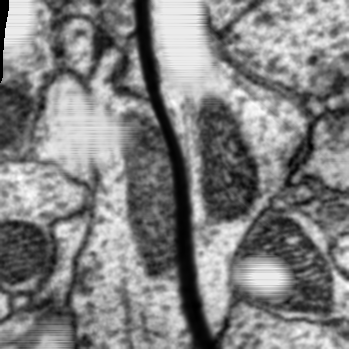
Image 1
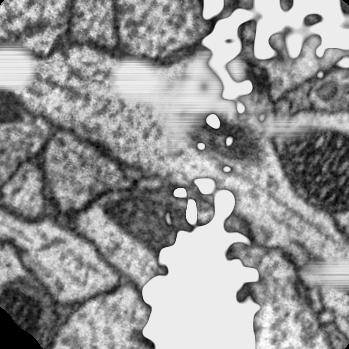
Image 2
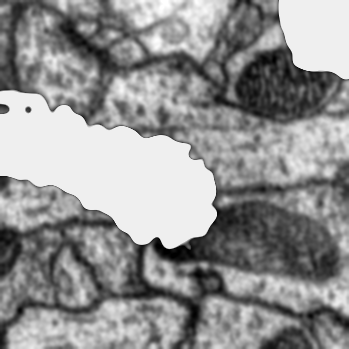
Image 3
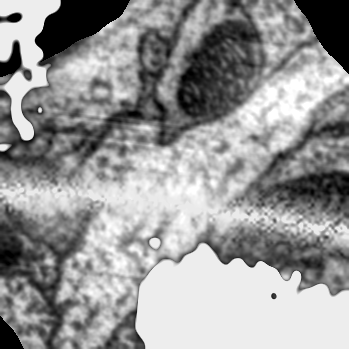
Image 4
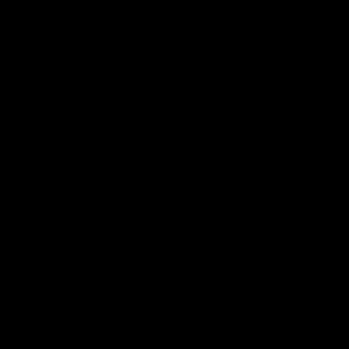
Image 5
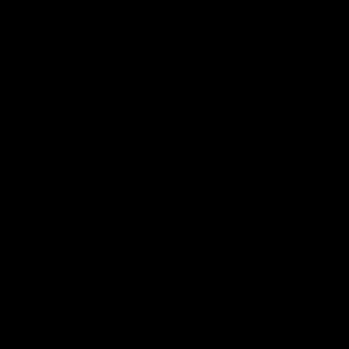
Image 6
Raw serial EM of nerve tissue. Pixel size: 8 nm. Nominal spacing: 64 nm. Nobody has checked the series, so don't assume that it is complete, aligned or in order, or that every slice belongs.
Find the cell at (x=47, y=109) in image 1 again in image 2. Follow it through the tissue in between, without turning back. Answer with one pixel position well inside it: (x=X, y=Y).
(x=70, y=268)

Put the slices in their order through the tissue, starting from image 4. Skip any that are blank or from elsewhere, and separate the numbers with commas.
4, 3, 2, 1

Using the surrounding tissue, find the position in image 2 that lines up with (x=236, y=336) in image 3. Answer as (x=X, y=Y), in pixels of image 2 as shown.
(x=120, y=324)

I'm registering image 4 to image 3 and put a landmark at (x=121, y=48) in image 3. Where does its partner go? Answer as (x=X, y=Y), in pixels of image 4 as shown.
(x=65, y=136)

